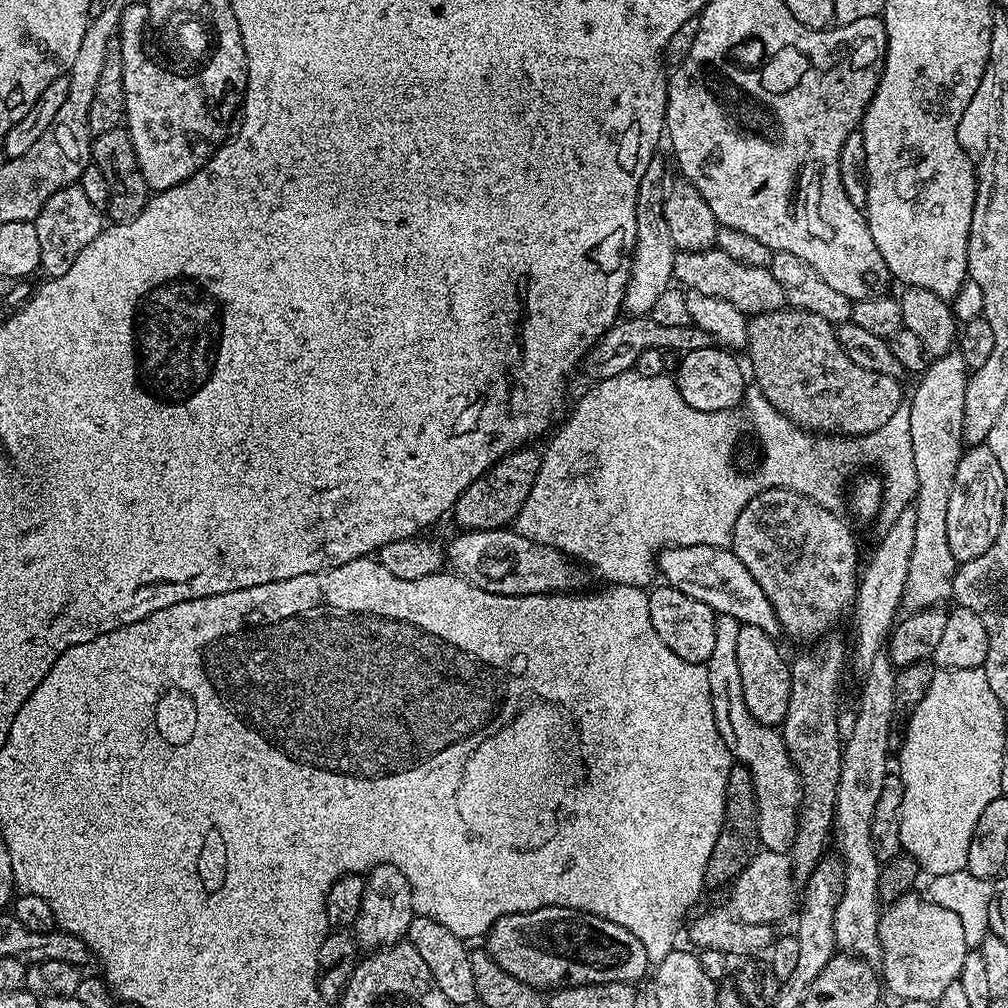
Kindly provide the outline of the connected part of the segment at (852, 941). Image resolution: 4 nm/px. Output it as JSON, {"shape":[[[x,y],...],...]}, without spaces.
{"shape":[[[881,651],[874,662],[863,673],[864,685],[860,688],[860,705],[856,708],[856,721],[852,724],[852,733],[847,733],[842,744],[842,759],[840,761],[840,781],[836,795],[836,819],[834,821],[834,844],[840,847],[839,859],[844,866],[844,882],[840,889],[840,901],[834,914],[834,938],[836,947],[841,953],[861,957],[869,964],[876,966],[880,963],[880,935],[878,926],[882,915],[882,905],[878,894],[878,878],[882,861],[874,854],[874,846],[870,838],[870,822],[874,818],[874,806],[878,803],[878,794],[882,790],[882,782],[889,776],[888,732],[892,729],[894,710],[894,682],[897,669],[893,668],[892,660],[887,651]]]}

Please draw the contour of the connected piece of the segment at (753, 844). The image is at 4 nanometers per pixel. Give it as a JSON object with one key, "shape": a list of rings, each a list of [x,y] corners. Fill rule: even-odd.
{"shape":[[[733,763],[730,774],[726,778],[726,798],[724,799],[724,821],[718,834],[718,842],[714,842],[714,850],[710,850],[710,862],[706,862],[704,883],[709,889],[731,885],[756,853],[761,851],[758,838],[758,822],[756,821],[756,795],[754,782],[750,778],[750,770],[746,766]]]}

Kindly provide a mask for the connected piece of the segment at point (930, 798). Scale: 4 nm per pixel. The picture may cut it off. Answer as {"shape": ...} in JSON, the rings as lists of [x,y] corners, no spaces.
{"shape":[[[983,668],[970,670],[937,671],[934,682],[930,682],[930,690],[926,690],[926,698],[918,702],[918,710],[906,721],[904,744],[916,744],[916,740],[924,740],[923,728],[932,728],[928,736],[932,736],[932,756],[916,756],[916,764],[908,760],[908,747],[898,749],[898,766],[900,781],[904,783],[902,798],[902,842],[901,849],[914,857],[925,873],[936,876],[928,884],[927,899],[938,906],[958,914],[958,922],[962,922],[962,934],[966,934],[969,949],[979,949],[980,943],[990,935],[988,931],[988,915],[990,914],[990,894],[992,880],[983,880],[967,870],[970,854],[970,838],[974,834],[974,826],[978,826],[978,818],[994,798],[998,798],[1002,786],[1002,762],[1006,759],[1004,752],[1004,724],[1006,718],[1002,714],[1002,706],[990,690],[990,682],[986,682]]]}

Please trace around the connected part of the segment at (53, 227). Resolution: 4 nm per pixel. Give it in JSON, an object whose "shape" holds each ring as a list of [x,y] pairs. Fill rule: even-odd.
{"shape":[[[75,183],[50,194],[50,198],[46,198],[46,206],[42,206],[34,223],[38,230],[38,246],[42,246],[40,268],[45,272],[43,274],[45,277],[51,278],[66,274],[66,270],[74,266],[74,258],[78,258],[78,254],[86,250],[86,246],[94,242],[94,238],[98,238],[100,229],[105,227],[106,220],[101,209],[96,208],[94,202],[86,198],[79,183]]]}

